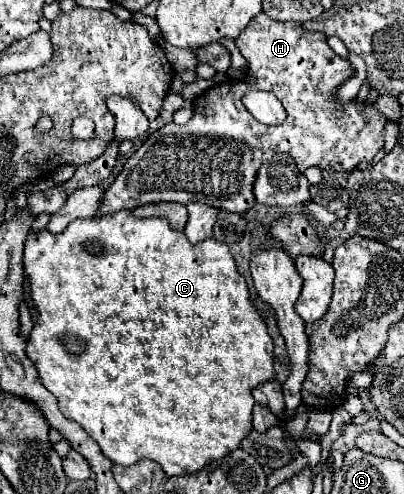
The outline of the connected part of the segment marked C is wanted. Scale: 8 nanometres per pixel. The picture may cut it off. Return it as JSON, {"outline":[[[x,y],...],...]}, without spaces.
{"outline":[[[118,211],[114,215],[100,215],[100,217],[92,217],[92,219],[76,219],[72,221],[62,233],[54,235],[50,233],[48,229],[42,229],[38,233],[30,233],[28,239],[26,239],[26,247],[24,247],[24,273],[26,273],[26,279],[30,283],[30,299],[34,301],[34,307],[38,311],[38,317],[36,317],[36,323],[30,331],[30,339],[28,339],[28,345],[26,345],[26,355],[28,359],[36,365],[38,369],[38,377],[42,377],[42,385],[58,399],[58,405],[60,405],[60,411],[64,417],[76,421],[82,425],[82,429],[100,445],[102,453],[112,461],[112,463],[118,463],[118,465],[132,465],[136,463],[138,459],[150,459],[150,461],[156,461],[162,471],[168,475],[168,477],[178,477],[178,475],[184,475],[184,473],[196,473],[200,471],[204,465],[208,465],[208,461],[214,461],[214,459],[220,459],[224,455],[228,455],[230,451],[234,451],[240,441],[248,435],[248,431],[252,429],[252,407],[254,407],[254,397],[252,397],[252,389],[258,385],[258,383],[264,383],[268,379],[274,377],[274,369],[272,369],[272,339],[268,337],[268,329],[262,321],[262,317],[258,315],[258,311],[254,309],[252,301],[250,301],[250,293],[248,293],[248,287],[246,287],[246,281],[242,275],[238,275],[236,271],[236,265],[234,265],[234,259],[228,251],[228,245],[216,241],[216,239],[206,239],[202,243],[196,243],[196,245],[190,245],[186,235],[182,231],[174,231],[170,229],[168,221],[164,221],[164,217],[152,217],[152,219],[138,219],[138,217],[132,217],[130,211]]]}

